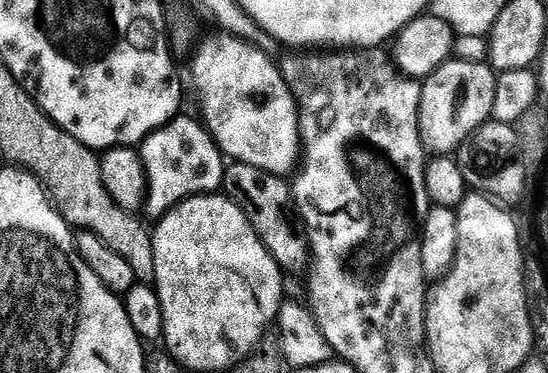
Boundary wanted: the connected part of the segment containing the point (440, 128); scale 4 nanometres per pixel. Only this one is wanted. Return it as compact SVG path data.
M445 62L434 74L424 79L421 88L419 124L421 141L434 155L449 156L492 119L497 74L484 62Z

